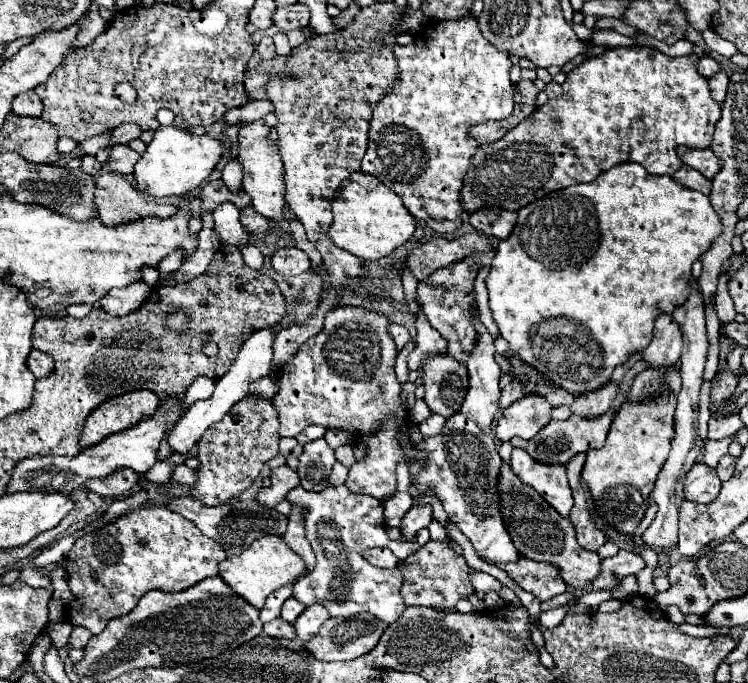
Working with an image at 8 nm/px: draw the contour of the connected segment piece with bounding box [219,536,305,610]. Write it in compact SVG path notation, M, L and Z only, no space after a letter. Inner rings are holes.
M263 536L255 540L253 546L247 548L243 554L229 556L229 560L223 560L219 564L219 576L225 580L225 584L229 584L233 592L243 596L243 600L247 600L257 610L263 608L271 592L295 580L303 572L305 572L305 562L291 552L291 548L285 544L281 536Z

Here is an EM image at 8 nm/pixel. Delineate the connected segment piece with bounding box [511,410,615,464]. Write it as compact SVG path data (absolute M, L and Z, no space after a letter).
M611 410L611 412L605 412L603 416L593 418L593 420L587 420L587 418L581 418L581 416L571 414L571 418L569 418L569 420L563 420L563 422L551 420L551 424L547 424L535 438L531 438L531 440L513 438L511 444L513 444L515 448L525 450L533 460L537 460L537 462L541 462L541 464L567 464L575 454L589 452L589 450L601 448L601 446L605 444L609 426L611 426L611 422L613 422L613 416L615 416L613 410Z

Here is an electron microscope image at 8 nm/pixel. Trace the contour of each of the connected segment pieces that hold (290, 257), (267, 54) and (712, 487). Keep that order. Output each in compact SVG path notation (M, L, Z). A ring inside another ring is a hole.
M281 248L271 258L273 268L283 276L299 276L311 268L309 256L299 248Z
M265 36L265 38L259 42L257 50L259 50L259 54L261 54L263 60L271 60L271 58L275 58L275 44L273 44L273 38Z
M697 462L689 474L683 476L683 496L687 500L699 502L699 504L709 504L717 498L721 490L721 480L717 472L703 462Z

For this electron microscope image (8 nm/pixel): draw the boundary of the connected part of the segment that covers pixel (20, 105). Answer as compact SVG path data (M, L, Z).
M31 90L31 92L19 94L19 96L13 100L11 112L13 112L13 114L21 114L21 116L41 116L43 104L41 104L39 96Z

